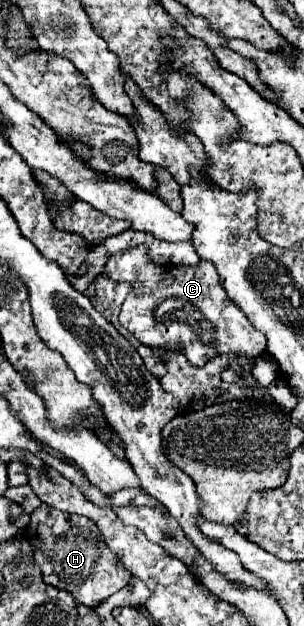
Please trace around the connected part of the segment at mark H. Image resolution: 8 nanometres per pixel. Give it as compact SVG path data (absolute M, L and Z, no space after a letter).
M41 504L31 514L31 522L25 530L25 538L33 546L35 564L43 574L43 582L55 588L67 590L77 604L99 606L105 598L113 596L117 590L125 588L131 574L123 568L121 560L97 532L97 526L83 516L55 510L47 504Z

